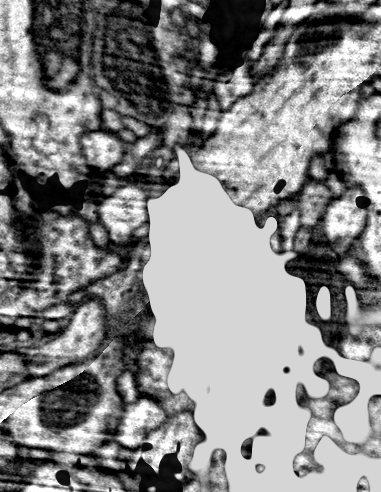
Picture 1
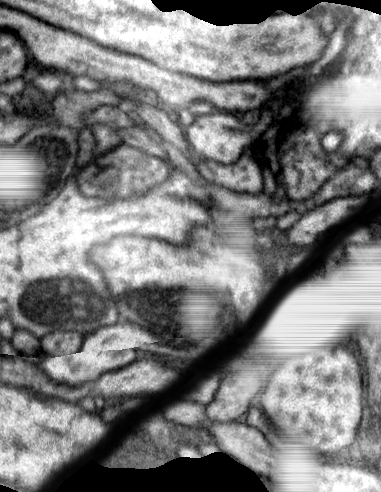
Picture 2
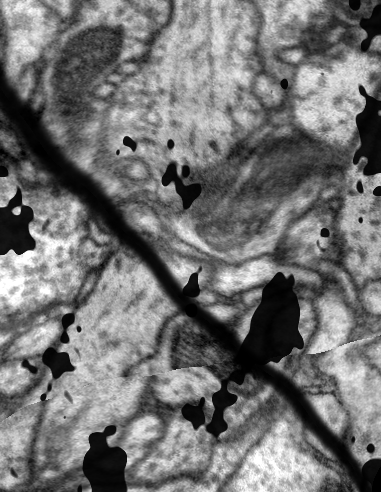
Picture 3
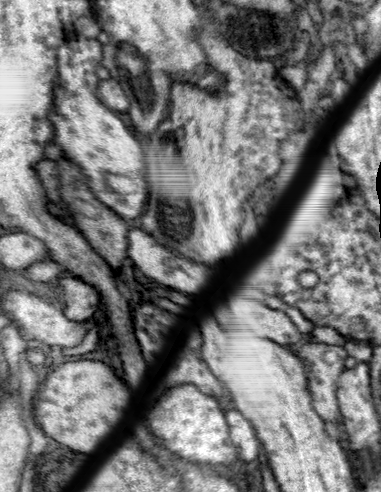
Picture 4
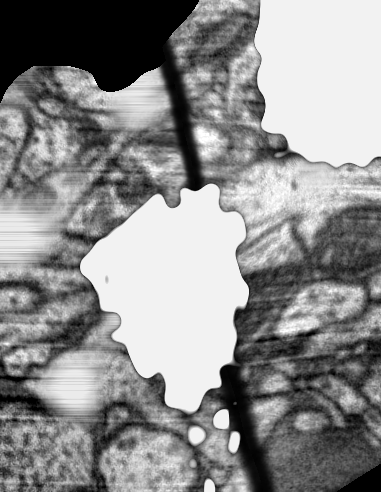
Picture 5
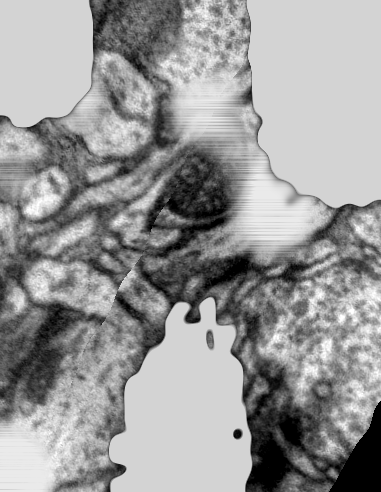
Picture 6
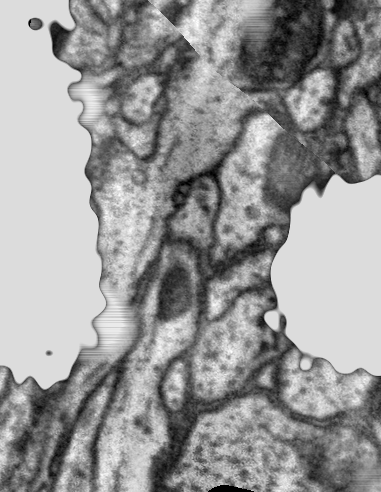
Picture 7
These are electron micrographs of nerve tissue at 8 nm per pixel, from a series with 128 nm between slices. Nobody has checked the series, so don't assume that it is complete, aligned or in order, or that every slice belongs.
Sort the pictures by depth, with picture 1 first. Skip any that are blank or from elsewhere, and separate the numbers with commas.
1, 3, 6, 4, 2, 5, 7

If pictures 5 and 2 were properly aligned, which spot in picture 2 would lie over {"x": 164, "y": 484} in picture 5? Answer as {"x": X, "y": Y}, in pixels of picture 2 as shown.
{"x": 302, "y": 412}

